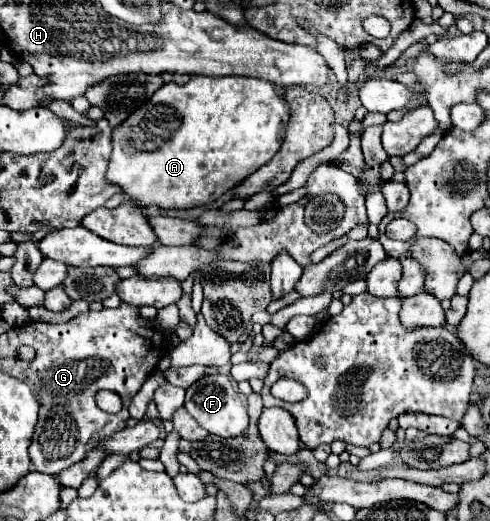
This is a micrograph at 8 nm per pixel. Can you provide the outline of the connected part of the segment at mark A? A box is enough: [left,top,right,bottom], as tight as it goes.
[106,77,290,209]

